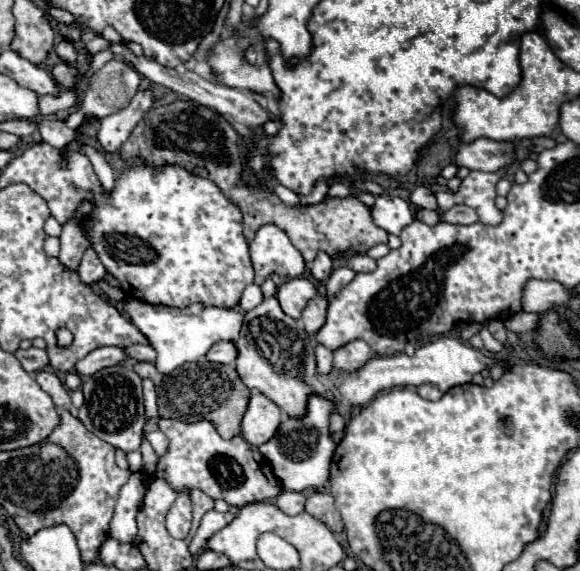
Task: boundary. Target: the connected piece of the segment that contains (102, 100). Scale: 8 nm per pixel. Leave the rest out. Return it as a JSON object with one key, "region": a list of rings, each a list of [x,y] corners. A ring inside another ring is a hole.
{"region":[[[123,60],[107,62],[91,76],[81,108],[67,118],[67,126],[79,128],[87,114],[105,118],[119,112],[131,102],[131,98],[139,90],[139,84],[141,78],[133,66],[125,64]]]}

